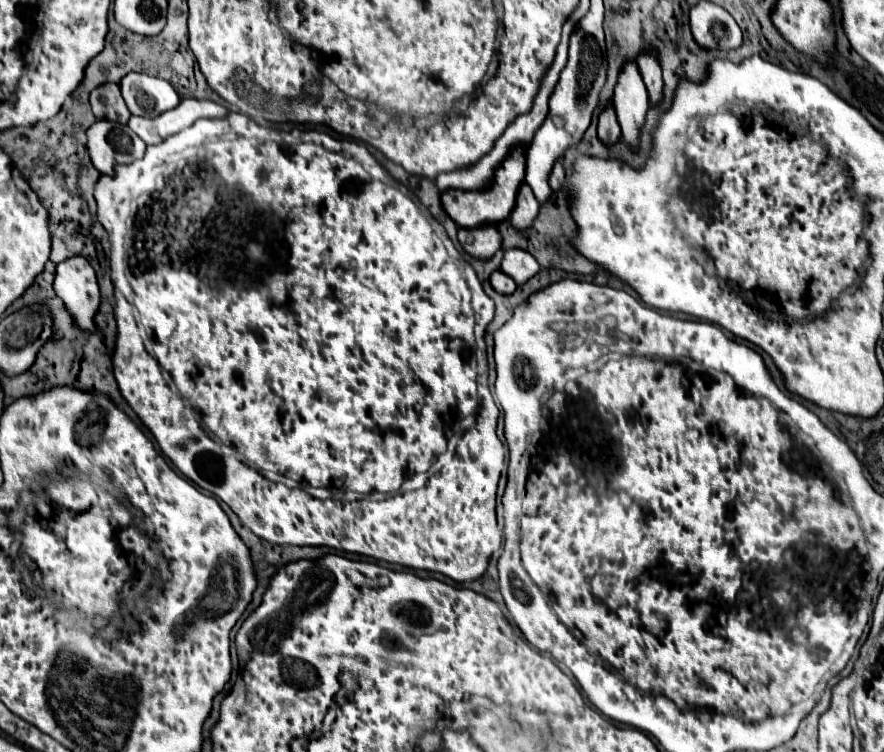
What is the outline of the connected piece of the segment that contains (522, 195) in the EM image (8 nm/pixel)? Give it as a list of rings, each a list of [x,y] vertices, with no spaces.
[[[522,182],[516,194],[516,204],[514,210],[510,212],[510,220],[512,224],[516,224],[516,228],[528,228],[528,224],[532,224],[532,220],[536,218],[536,212],[540,210],[540,204],[532,192],[532,188]]]

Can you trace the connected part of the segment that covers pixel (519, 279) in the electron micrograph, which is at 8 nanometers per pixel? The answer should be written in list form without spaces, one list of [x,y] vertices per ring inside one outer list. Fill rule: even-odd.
[[[510,248],[504,252],[500,270],[506,272],[508,276],[512,276],[512,280],[520,286],[526,280],[530,280],[540,270],[540,266],[530,252],[526,252],[522,248]]]

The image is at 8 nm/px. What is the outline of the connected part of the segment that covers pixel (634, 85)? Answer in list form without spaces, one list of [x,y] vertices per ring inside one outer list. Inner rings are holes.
[[[626,60],[626,64],[622,64],[612,102],[622,128],[622,138],[630,146],[636,146],[648,110],[648,92],[634,60]]]

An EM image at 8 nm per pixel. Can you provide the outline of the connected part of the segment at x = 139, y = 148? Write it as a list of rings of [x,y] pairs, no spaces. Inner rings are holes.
[[[96,120],[86,130],[86,148],[100,174],[112,174],[114,164],[130,164],[144,154],[146,144],[126,126],[112,120]]]

